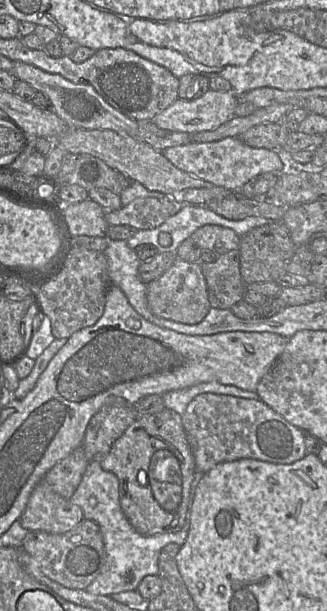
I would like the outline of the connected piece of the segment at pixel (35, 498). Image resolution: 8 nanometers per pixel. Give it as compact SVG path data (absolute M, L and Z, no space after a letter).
M42 479L33 489L20 522L28 531L63 534L72 530L83 519L80 506L57 494Z

